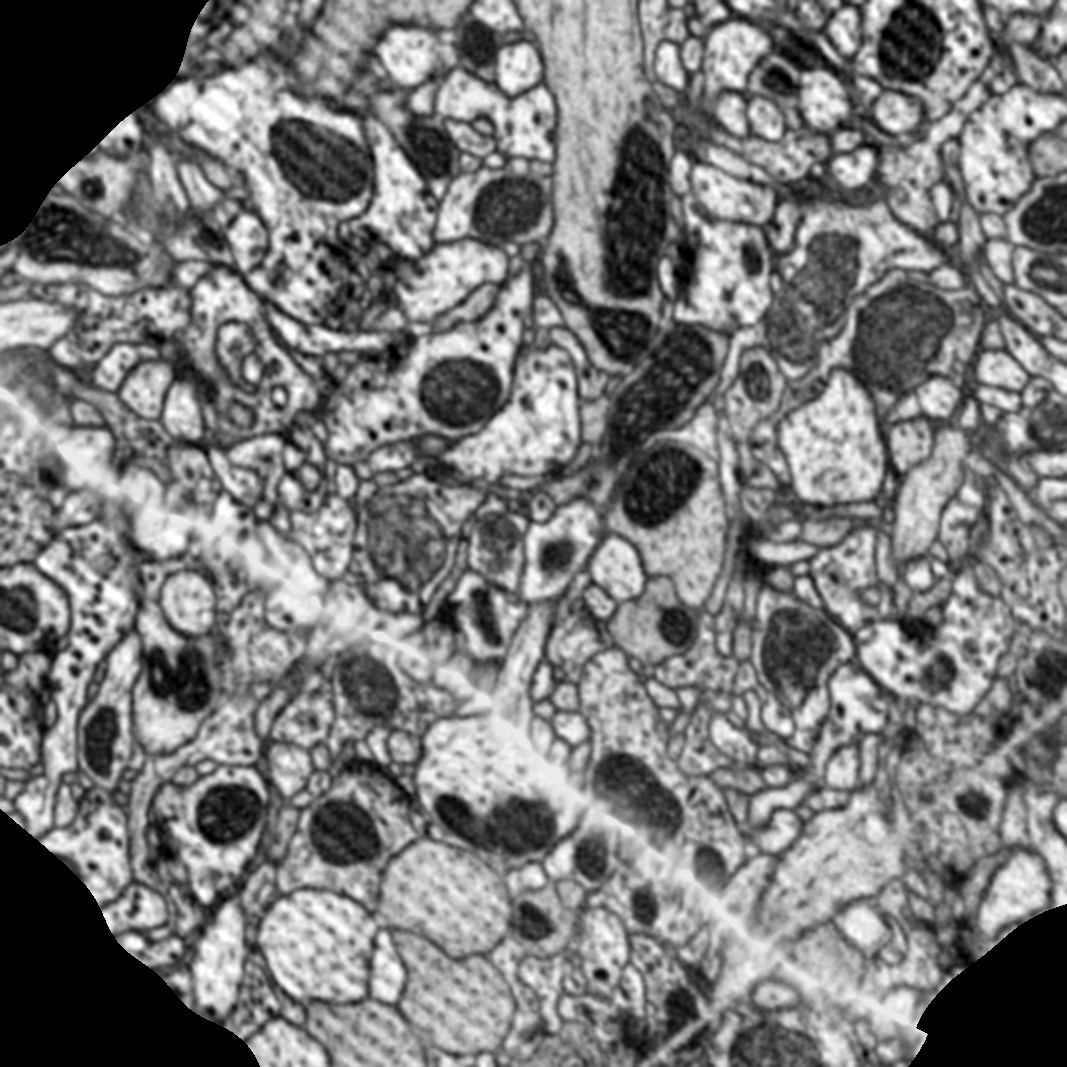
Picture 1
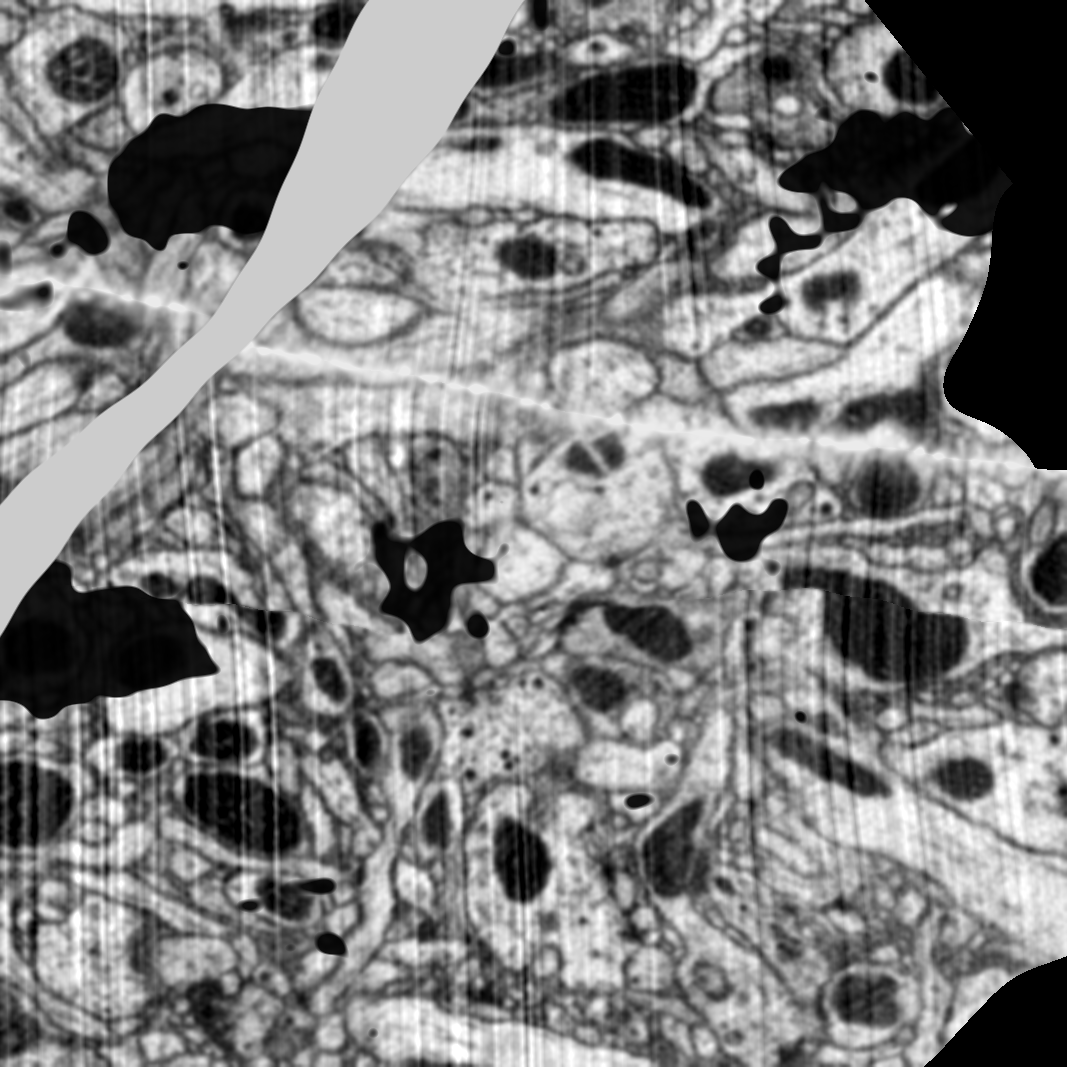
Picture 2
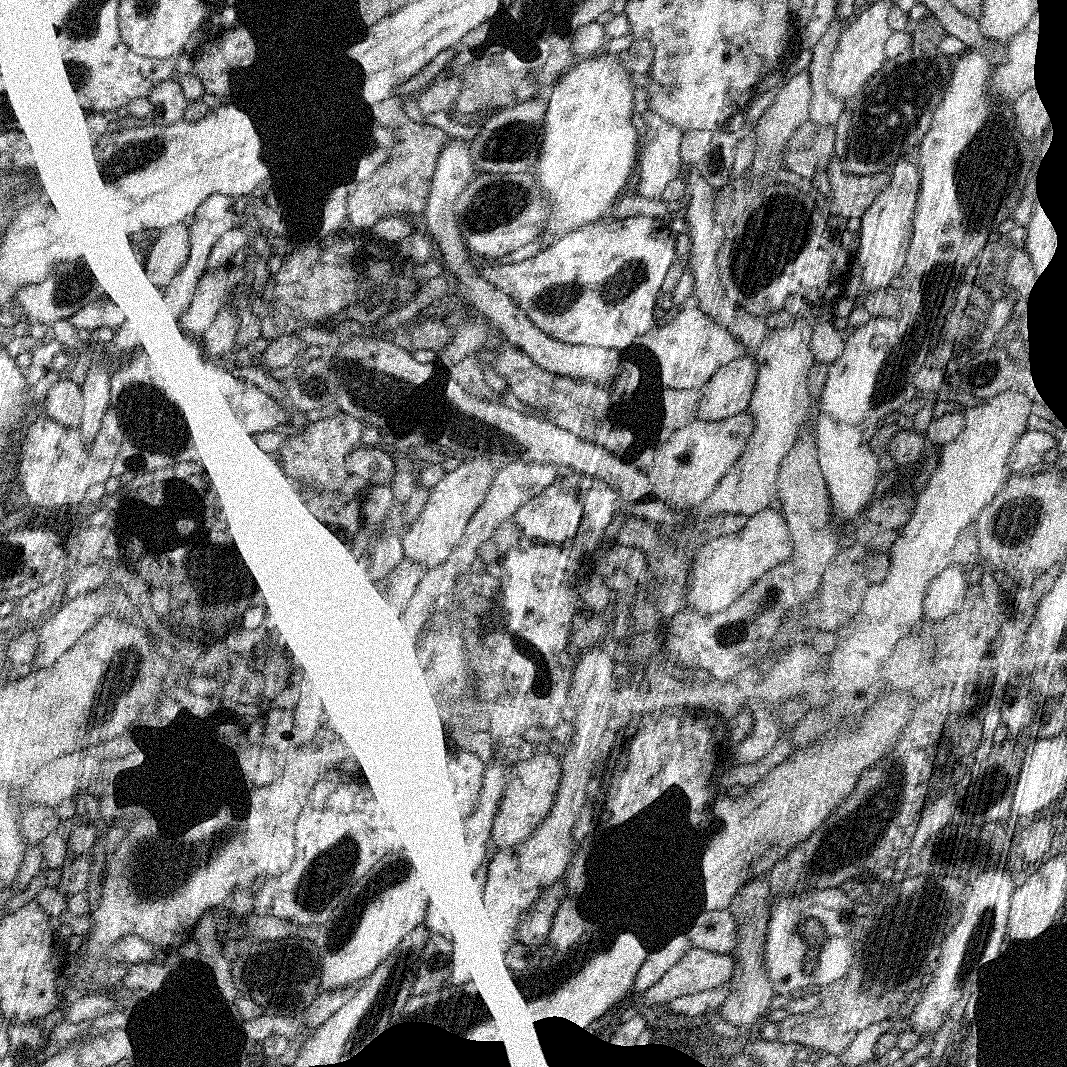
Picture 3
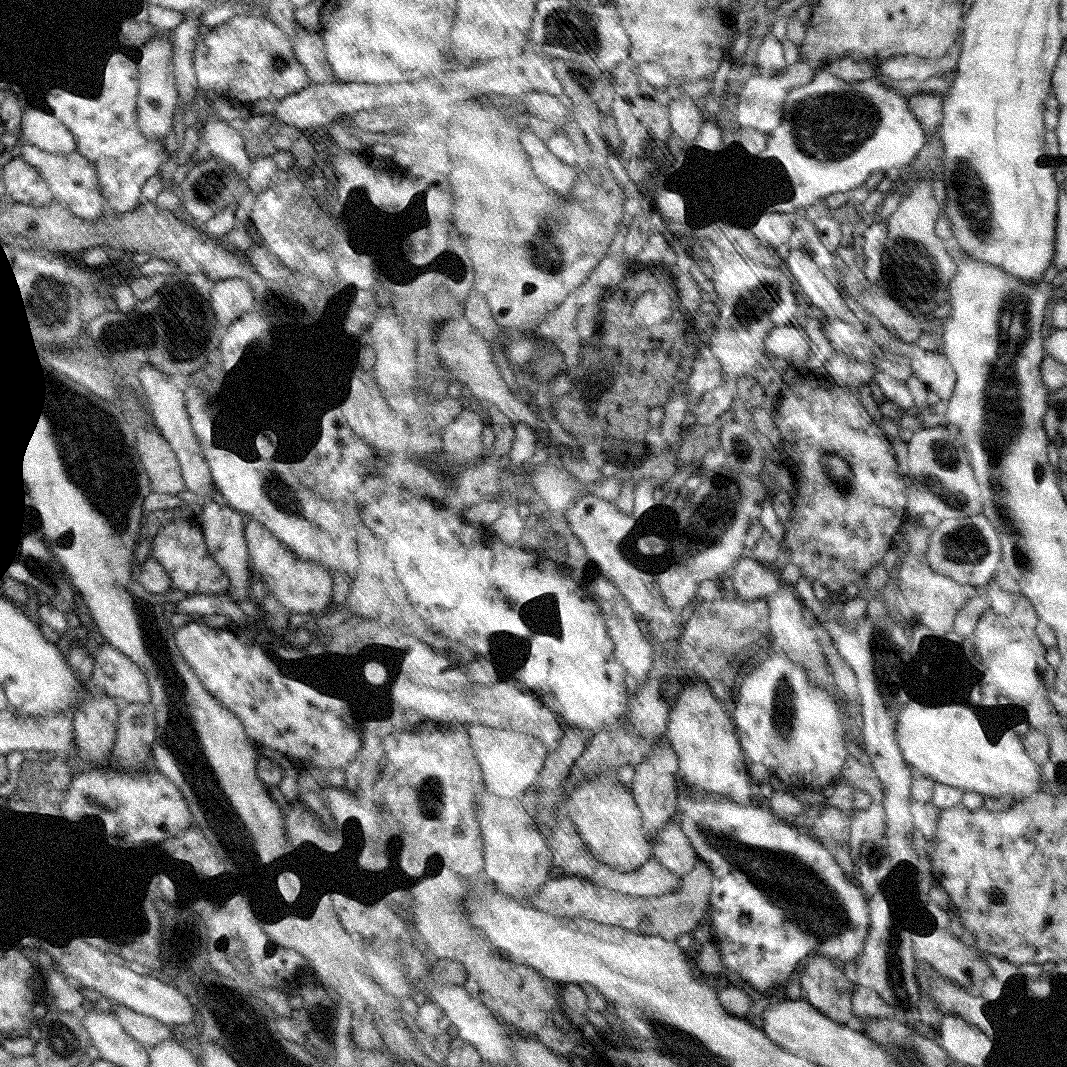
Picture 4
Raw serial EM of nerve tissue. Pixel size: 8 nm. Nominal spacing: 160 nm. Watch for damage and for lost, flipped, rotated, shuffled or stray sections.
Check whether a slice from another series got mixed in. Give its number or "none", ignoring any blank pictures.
1

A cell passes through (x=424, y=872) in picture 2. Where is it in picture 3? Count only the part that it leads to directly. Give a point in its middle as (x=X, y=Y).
(x=101, y=312)

